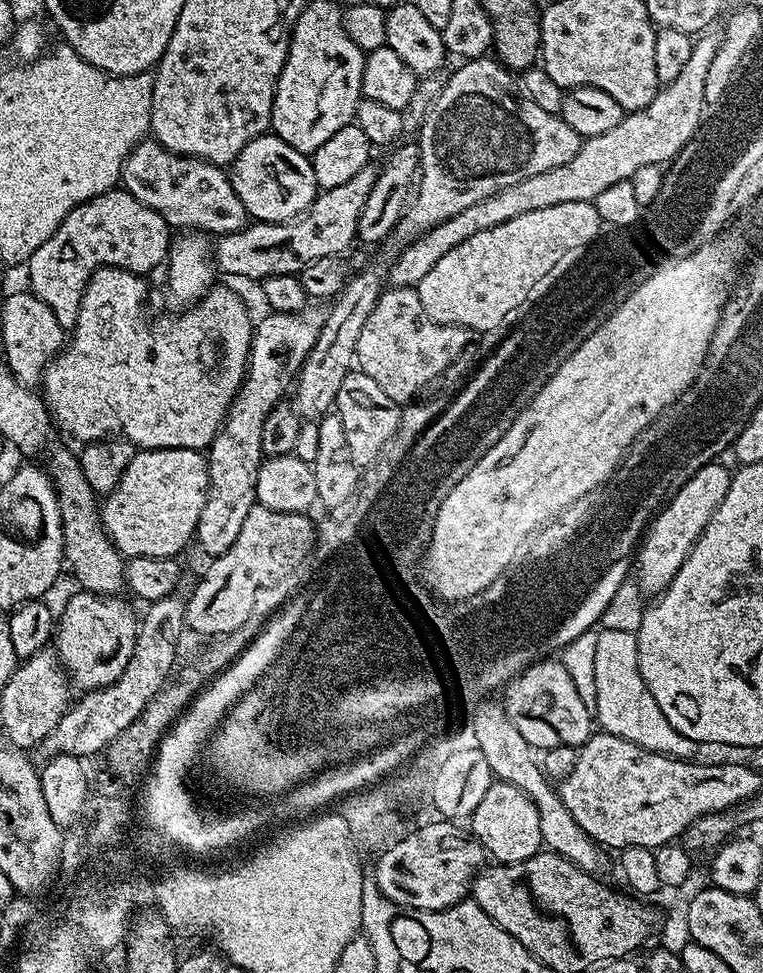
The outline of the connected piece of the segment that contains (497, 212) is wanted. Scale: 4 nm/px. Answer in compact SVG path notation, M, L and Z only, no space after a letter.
M705 30L695 37L690 58L686 66L682 66L678 78L657 92L645 108L625 114L622 122L606 130L606 134L587 137L570 162L542 170L542 174L533 174L531 178L522 178L522 182L514 182L514 186L506 186L506 190L498 190L498 194L490 194L490 198L482 198L482 202L466 206L466 210L454 214L454 218L446 218L446 222L426 230L426 234L403 245L396 261L391 261L387 283L394 288L415 288L422 278L426 278L426 274L430 274L430 270L434 270L434 265L443 256L454 250L454 246L466 242L466 238L474 238L474 234L482 234L482 230L502 226L502 222L530 214L530 210L562 206L562 202L595 202L598 194L614 186L614 182L630 180L634 170L650 163L664 166L673 161L702 124L700 111L706 107L703 86L721 41L721 33L714 31Z

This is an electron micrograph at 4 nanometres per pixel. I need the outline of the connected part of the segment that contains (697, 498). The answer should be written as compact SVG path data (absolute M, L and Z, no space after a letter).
M711 462L701 466L684 485L671 493L670 499L648 524L634 560L634 580L636 576L642 591L659 594L668 587L682 562L686 562L690 550L700 541L700 535L706 530L714 510L722 498L726 498L731 481L732 472L729 469L724 469L720 462Z

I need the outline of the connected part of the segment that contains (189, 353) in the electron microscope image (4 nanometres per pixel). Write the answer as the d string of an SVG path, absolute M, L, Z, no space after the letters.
M99 268L93 272L86 290L82 294L82 302L78 310L76 325L70 330L70 339L61 348L60 352L44 367L42 377L42 399L44 407L48 409L57 429L61 433L69 432L79 442L91 442L94 440L106 440L109 438L123 438L136 445L137 449L150 448L195 448L207 449L212 443L228 411L232 408L236 395L244 384L244 377L248 374L248 356L252 352L252 334L254 320L248 317L248 308L244 300L232 288L219 288L213 286L203 298L195 304L185 307L184 312L177 320L164 320L161 324L148 324L148 316L144 313L144 303L148 300L148 284L143 275L128 272L125 268Z

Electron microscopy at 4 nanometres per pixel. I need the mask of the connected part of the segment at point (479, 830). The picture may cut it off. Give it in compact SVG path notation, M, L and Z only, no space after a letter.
M493 782L490 790L486 790L482 802L478 802L478 810L472 812L471 824L471 835L491 859L493 856L496 864L521 864L541 851L544 843L542 831L539 830L539 812L534 802L518 786L503 782Z

